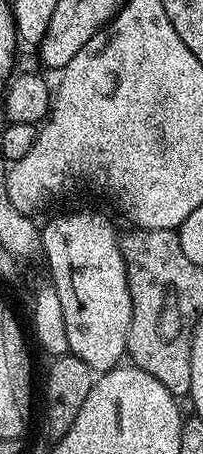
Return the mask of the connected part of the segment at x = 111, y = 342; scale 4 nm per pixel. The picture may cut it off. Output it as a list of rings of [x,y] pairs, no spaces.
[[[84,209],[81,213],[60,213],[49,219],[40,229],[42,254],[48,260],[50,282],[57,289],[62,303],[63,318],[66,321],[66,334],[69,340],[68,353],[82,359],[93,374],[109,373],[125,360],[128,352],[132,300],[126,275],[126,263],[118,244],[118,232],[112,221],[104,213],[91,213]]]

